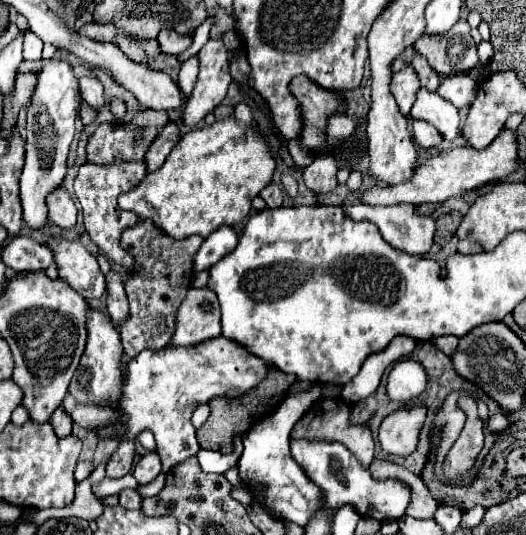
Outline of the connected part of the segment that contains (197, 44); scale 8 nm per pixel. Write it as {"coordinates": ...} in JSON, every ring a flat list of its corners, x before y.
{"coordinates":[[207,18,195,32,193,32,193,42,191,42,191,46,185,50,185,52,181,52,179,56,177,56,177,60,179,62,185,62,189,56,195,56,197,52,199,52,199,48,209,40,209,30,211,30,211,24,213,24,213,20,211,18]]}

